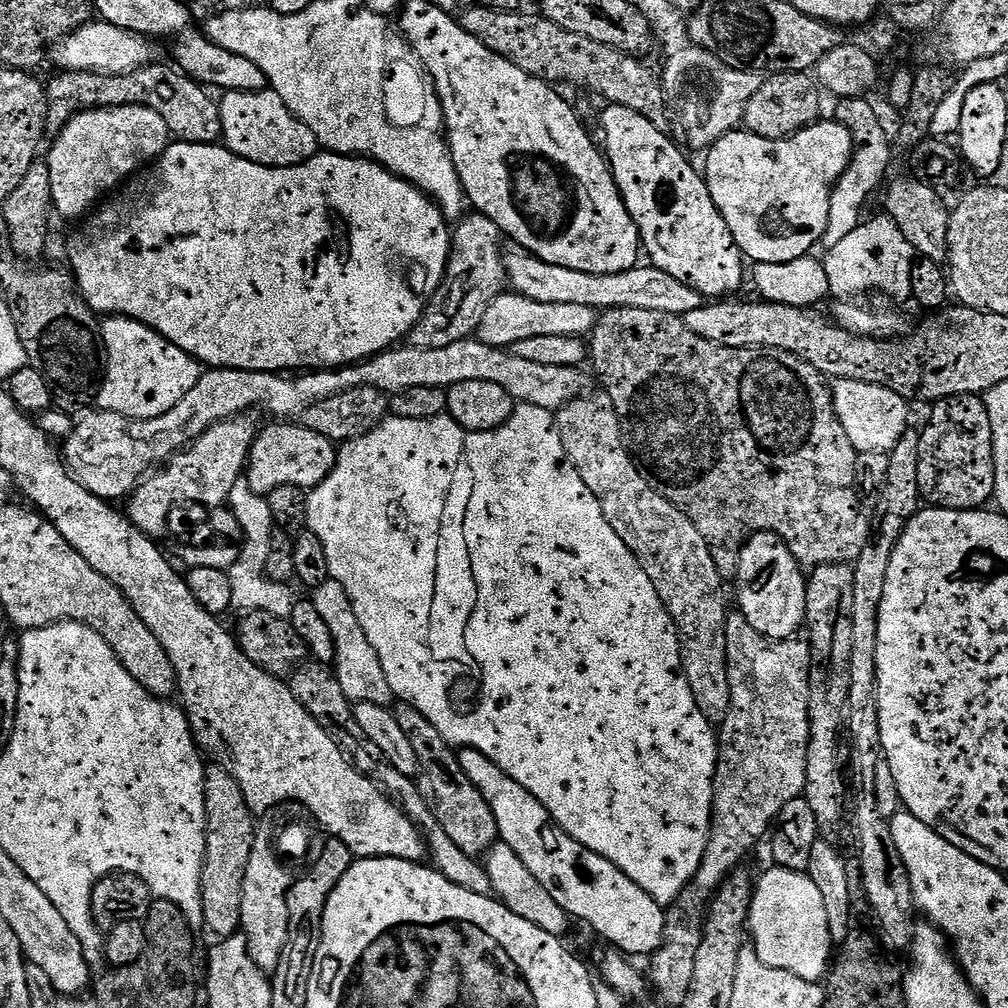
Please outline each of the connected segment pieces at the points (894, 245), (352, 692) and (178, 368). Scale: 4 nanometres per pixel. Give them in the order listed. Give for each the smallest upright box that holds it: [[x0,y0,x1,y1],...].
[[822,219,914,300],[310,578,394,708],[99,316,202,418]]

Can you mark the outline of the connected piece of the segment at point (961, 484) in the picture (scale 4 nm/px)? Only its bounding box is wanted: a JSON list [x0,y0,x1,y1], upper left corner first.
[918,395,996,510]

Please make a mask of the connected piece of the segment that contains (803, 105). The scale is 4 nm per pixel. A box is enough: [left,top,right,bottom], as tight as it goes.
[743,72,822,140]

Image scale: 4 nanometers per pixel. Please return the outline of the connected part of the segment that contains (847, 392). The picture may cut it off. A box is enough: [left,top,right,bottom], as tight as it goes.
[831,380,909,452]

